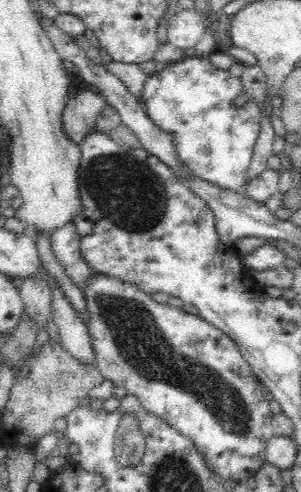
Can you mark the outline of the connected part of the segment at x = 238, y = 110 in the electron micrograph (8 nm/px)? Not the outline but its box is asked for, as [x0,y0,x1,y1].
[143,56,261,192]

